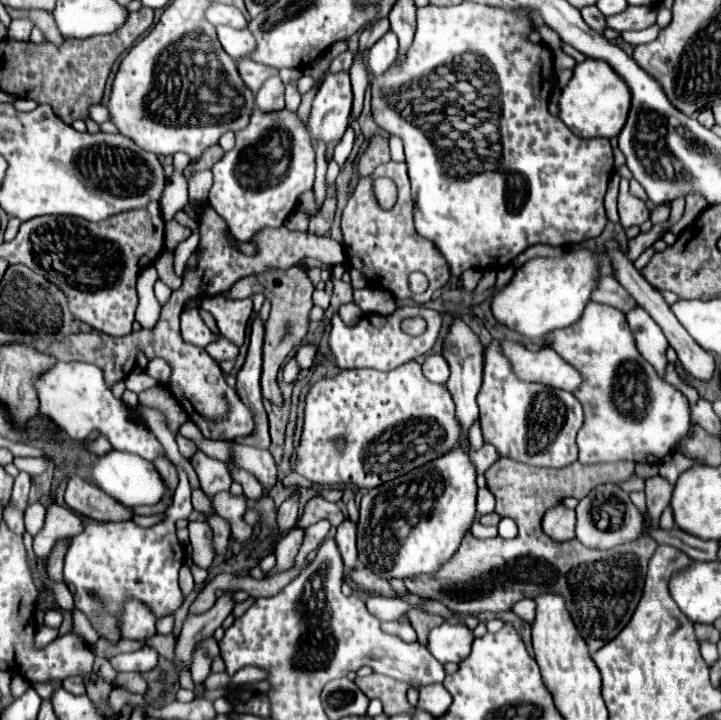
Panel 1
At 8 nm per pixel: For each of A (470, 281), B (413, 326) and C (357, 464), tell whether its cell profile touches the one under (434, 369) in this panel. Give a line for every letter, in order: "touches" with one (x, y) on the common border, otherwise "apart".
A: apart
B: apart
C: touches (427, 378)

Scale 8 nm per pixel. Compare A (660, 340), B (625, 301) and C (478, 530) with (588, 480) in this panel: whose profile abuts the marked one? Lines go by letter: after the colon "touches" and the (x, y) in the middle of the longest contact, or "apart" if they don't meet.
A: apart
B: apart
C: touches (480, 537)

